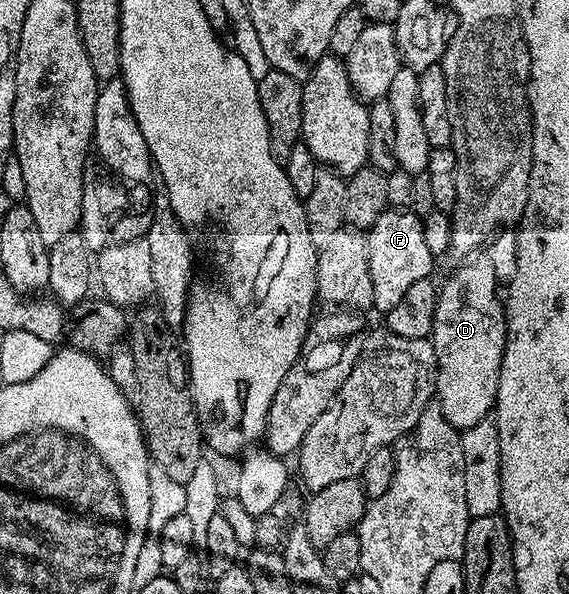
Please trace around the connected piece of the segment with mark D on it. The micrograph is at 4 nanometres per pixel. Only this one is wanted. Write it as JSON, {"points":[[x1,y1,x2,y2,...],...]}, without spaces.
{"points":[[506,229,494,235,466,263,469,264,459,268,445,284,443,282,440,284,431,336,437,358,435,403,440,407,443,417,447,417,447,421,451,421,451,425,460,432,466,431,471,425,479,425,479,421,490,418,497,401,501,362,505,357,507,338,505,296,509,282,515,277,517,269,516,234]]}

